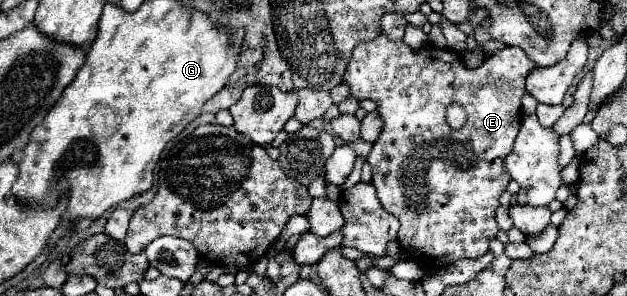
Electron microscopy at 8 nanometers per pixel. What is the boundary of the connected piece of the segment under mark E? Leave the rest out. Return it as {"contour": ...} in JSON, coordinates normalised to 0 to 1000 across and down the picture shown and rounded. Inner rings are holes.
{"contour":[[[609,111],[596,139],[584,139],[577,152],[568,152],[568,166],[561,179],[561,199],[558,199],[545,267],[558,294],[558,321],[561,328],[590,334],[590,341],[596,341],[603,355],[600,382],[609,395],[612,429],[609,429],[609,449],[606,449],[603,476],[596,483],[590,524],[584,530],[584,544],[593,564],[593,625],[603,645],[603,672],[606,672],[609,699],[638,747],[638,780],[635,780],[635,807],[632,814],[635,814],[635,828],[641,834],[641,848],[654,875],[660,875],[667,889],[676,889],[676,902],[695,909],[695,902],[708,902],[715,889],[727,889],[734,875],[762,875],[762,868],[769,868],[778,848],[778,814],[785,801],[791,801],[791,787],[797,774],[791,740],[788,740],[788,713],[794,706],[794,693],[797,693],[794,672],[807,645],[807,625],[813,611],[813,591],[804,571],[804,530],[807,530],[807,517],[813,517],[817,483],[820,483],[820,470],[826,456],[826,436],[829,436],[829,416],[833,416],[829,348],[833,348],[833,328],[839,314],[836,267],[845,247],[845,233],[852,233],[852,226],[855,226],[852,206],[845,206],[839,193],[839,179],[833,179],[833,166],[826,166],[826,159],[804,159],[797,172],[788,172],[766,226],[750,233],[750,226],[740,220],[740,206],[721,166],[699,166],[692,152],[676,152],[673,166],[660,172],[644,139],[622,139]],[[718,355],[734,355],[734,361],[740,361],[740,375],[746,375],[743,416],[737,429],[730,429],[730,436],[721,436],[715,422],[715,409],[711,409],[711,368]]]}

